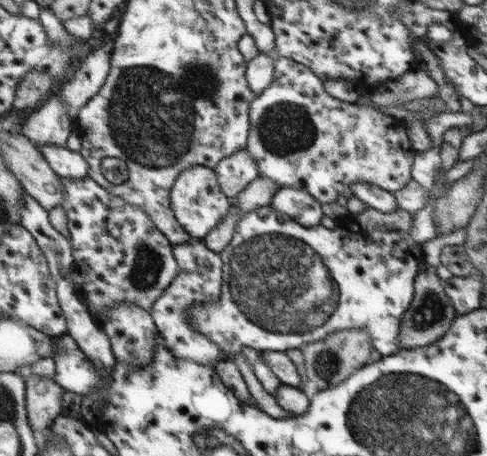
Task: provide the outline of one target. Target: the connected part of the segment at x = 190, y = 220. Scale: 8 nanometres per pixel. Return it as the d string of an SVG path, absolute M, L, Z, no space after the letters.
M191 166L183 170L175 180L170 193L170 206L177 221L192 237L204 238L217 227L223 216L229 212L231 200L219 189L215 170L205 166Z

